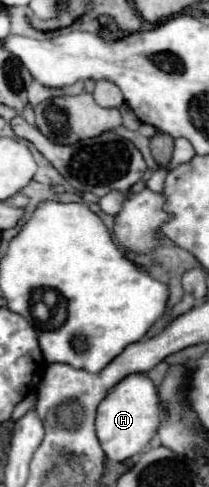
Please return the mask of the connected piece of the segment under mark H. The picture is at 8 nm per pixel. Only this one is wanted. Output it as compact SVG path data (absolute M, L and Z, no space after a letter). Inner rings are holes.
M129 375L119 381L97 409L97 437L107 459L125 461L141 453L157 433L157 427L161 423L159 413L161 409L157 399L157 387L147 375Z

